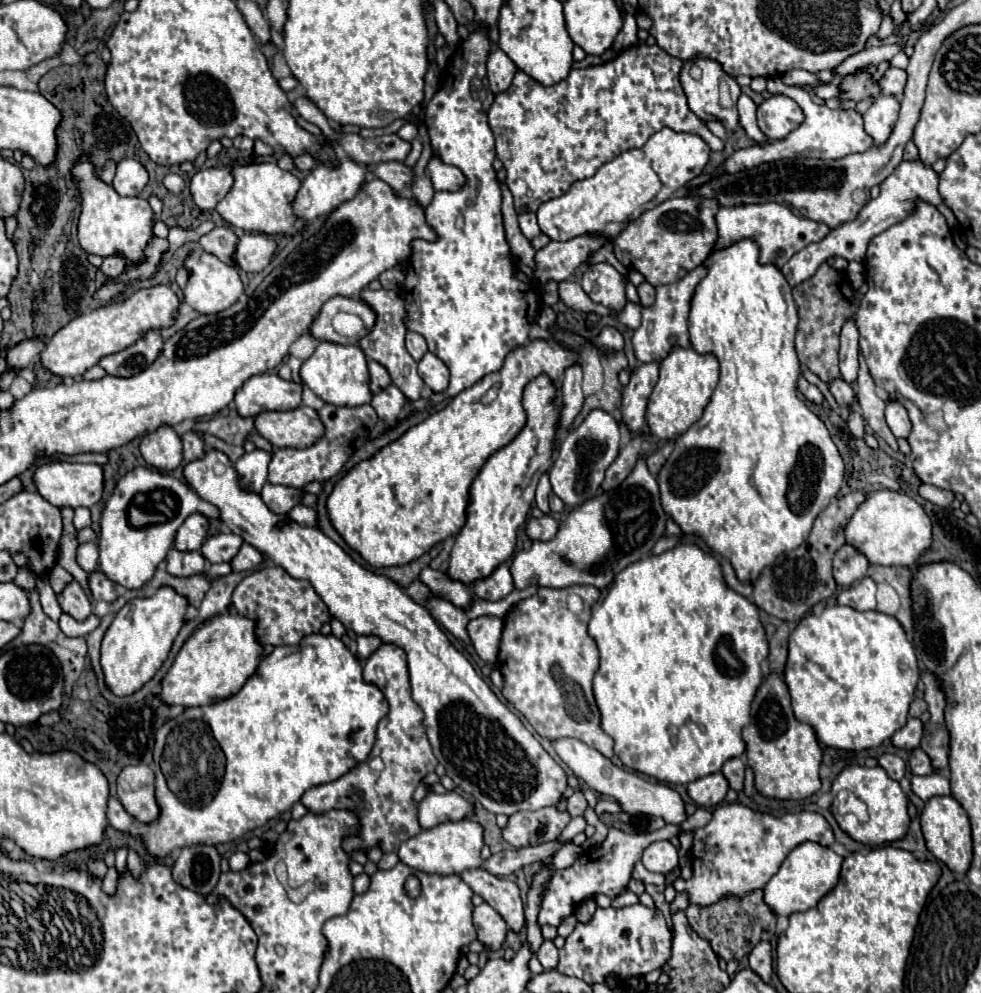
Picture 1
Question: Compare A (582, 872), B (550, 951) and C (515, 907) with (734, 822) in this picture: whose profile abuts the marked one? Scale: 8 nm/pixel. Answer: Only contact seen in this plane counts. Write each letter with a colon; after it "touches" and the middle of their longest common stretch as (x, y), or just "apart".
A: touches (707, 823)
B: apart
C: apart

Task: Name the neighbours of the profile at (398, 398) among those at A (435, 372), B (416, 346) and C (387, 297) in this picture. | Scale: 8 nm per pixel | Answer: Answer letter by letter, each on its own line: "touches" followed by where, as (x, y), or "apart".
A: apart
B: apart
C: touches (401, 391)

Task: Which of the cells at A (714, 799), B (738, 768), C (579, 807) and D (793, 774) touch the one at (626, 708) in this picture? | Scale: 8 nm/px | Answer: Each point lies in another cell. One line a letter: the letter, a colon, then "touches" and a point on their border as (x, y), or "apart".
A: touches (702, 776)
B: touches (727, 760)
C: apart
D: touches (749, 716)

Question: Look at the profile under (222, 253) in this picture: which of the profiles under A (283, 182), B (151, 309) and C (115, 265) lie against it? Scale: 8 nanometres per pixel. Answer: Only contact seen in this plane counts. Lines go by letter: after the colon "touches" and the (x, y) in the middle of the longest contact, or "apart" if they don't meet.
A: touches (231, 227)
B: apart
C: apart

